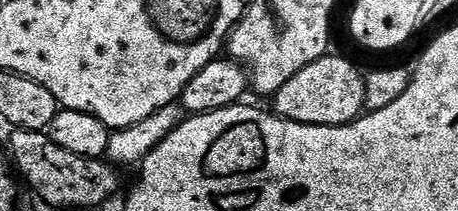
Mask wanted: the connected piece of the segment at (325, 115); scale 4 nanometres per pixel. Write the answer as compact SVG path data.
M320 57L310 67L302 67L274 94L277 117L303 125L349 125L365 112L366 77L352 61L344 57Z

